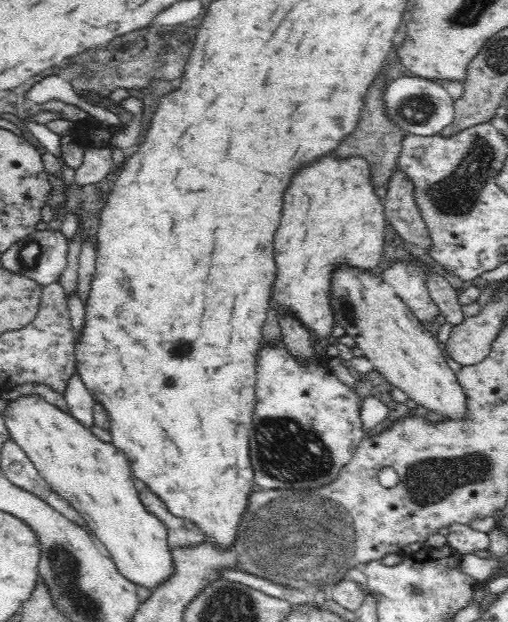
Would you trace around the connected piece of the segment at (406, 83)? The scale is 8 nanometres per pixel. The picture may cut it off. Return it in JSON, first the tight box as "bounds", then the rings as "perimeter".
{"bounds":[384,77,456,137],"perimeter":[[[402,77],[390,80],[386,87],[384,100],[388,106],[390,117],[404,128],[407,134],[422,137],[442,137],[445,129],[450,128],[456,120],[455,99],[436,81],[428,81],[421,77]]]}

